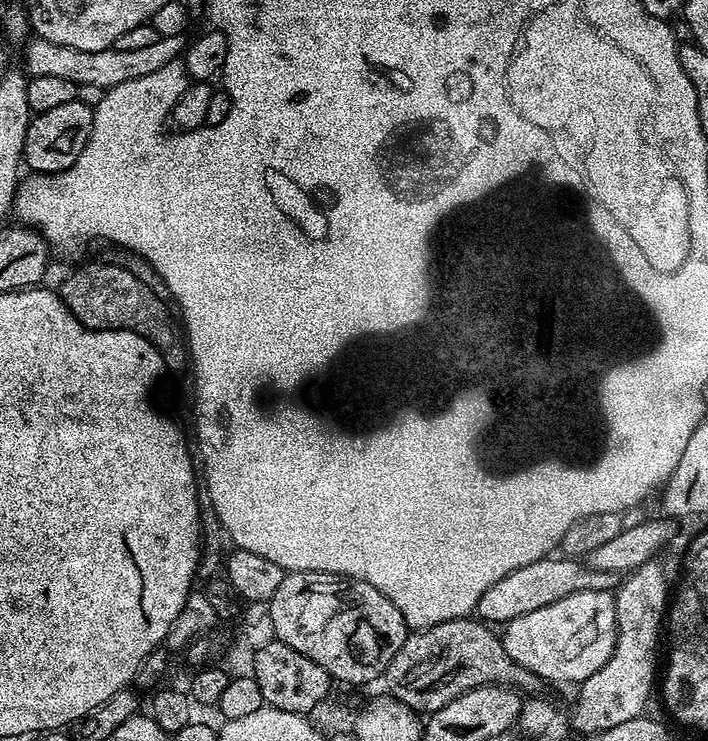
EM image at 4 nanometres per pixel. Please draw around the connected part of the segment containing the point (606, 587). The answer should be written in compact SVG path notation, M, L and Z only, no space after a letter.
M556 558L530 562L530 566L522 566L506 574L506 578L498 578L498 582L494 582L494 586L490 586L490 590L486 590L486 594L482 594L482 598L476 603L475 615L489 625L503 626L514 618L522 618L534 610L542 610L542 606L550 606L550 602L559 602L560 599L575 592L582 590L606 592L617 587L617 573L599 572L576 558L552 559Z

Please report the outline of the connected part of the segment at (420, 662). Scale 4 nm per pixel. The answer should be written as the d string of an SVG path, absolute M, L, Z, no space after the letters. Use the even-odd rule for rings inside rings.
M476 618L429 624L413 631L402 650L398 650L388 663L387 691L417 714L442 710L442 706L454 702L454 698L487 684L511 688L521 694L539 693L542 687L540 677L526 666L518 666L518 662L504 652L503 639L491 631L495 632Z

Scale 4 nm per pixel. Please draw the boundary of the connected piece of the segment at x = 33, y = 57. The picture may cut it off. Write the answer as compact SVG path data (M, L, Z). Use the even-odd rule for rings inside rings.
M183 35L160 36L158 42L135 50L118 50L114 46L106 50L74 50L74 46L58 46L58 42L32 38L27 41L26 47L23 49L25 52L22 64L29 77L47 74L53 78L66 78L66 82L74 82L81 89L107 90L121 85L122 82L131 82L136 78L153 73L159 67L175 61L185 48L186 40Z

